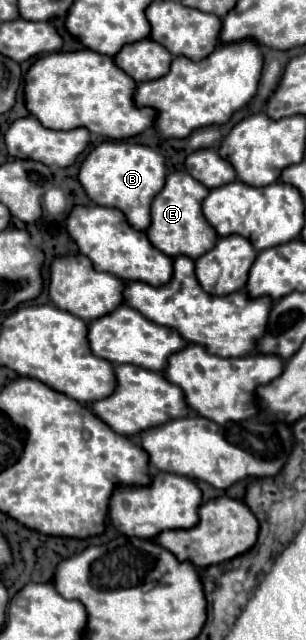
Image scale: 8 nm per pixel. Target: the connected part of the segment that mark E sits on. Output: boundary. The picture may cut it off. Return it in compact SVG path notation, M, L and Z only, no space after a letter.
M172 172L166 178L162 192L152 202L152 222L146 230L148 240L166 256L188 256L192 260L206 254L216 244L216 234L202 214L202 200L208 196L208 188L196 182L188 172Z

